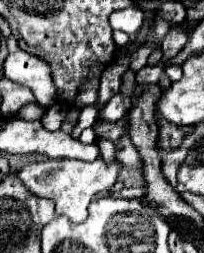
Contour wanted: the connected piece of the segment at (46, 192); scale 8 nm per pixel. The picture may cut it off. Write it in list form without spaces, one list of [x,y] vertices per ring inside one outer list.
[[[102,157],[94,163],[86,161],[72,161],[72,159],[60,159],[60,161],[44,161],[44,163],[30,163],[16,171],[16,175],[22,179],[22,183],[40,197],[48,197],[56,203],[58,215],[68,215],[70,221],[82,223],[88,217],[88,205],[90,201],[100,193],[110,193],[112,185],[116,183],[116,177],[122,169],[120,161],[106,163]]]

